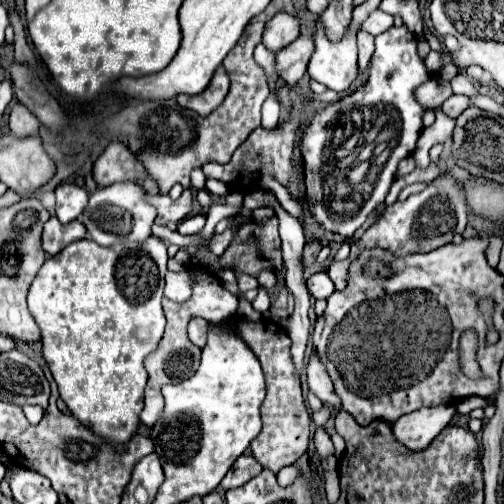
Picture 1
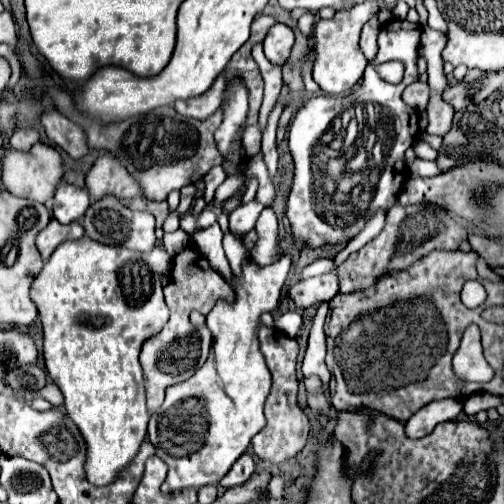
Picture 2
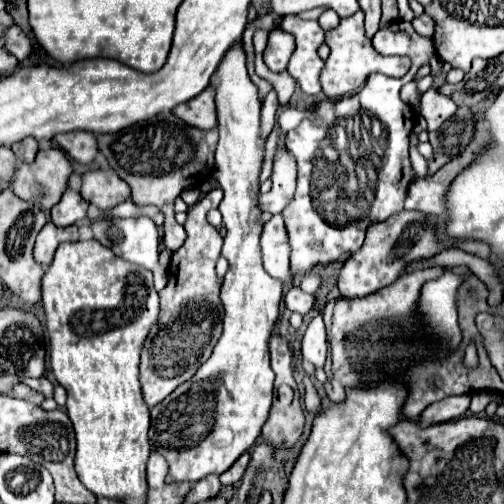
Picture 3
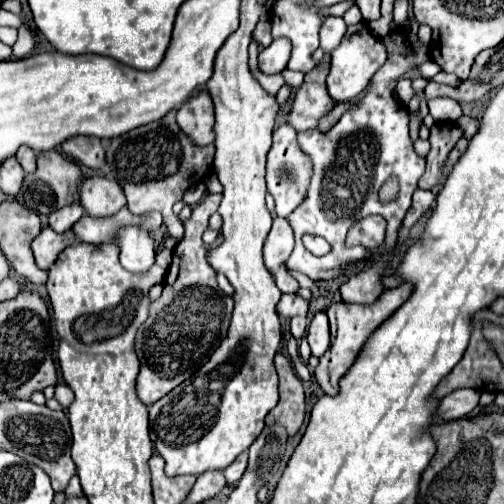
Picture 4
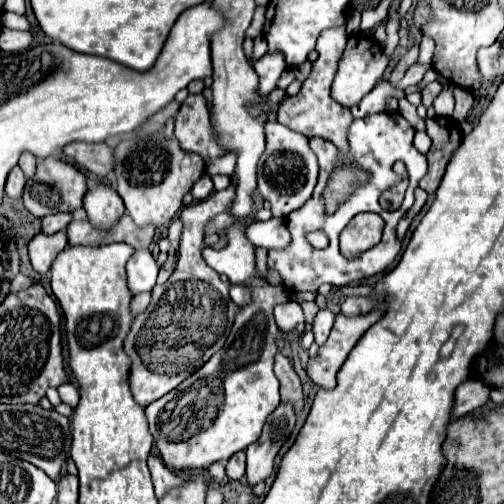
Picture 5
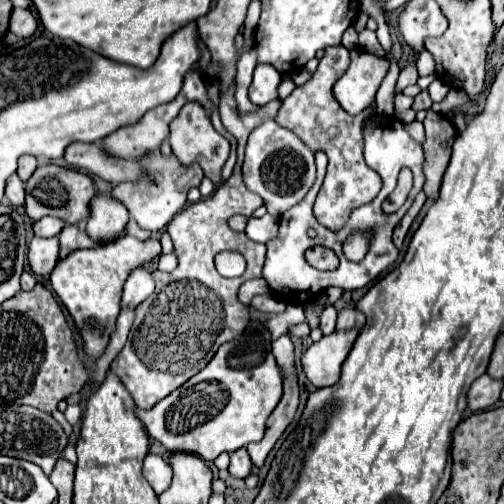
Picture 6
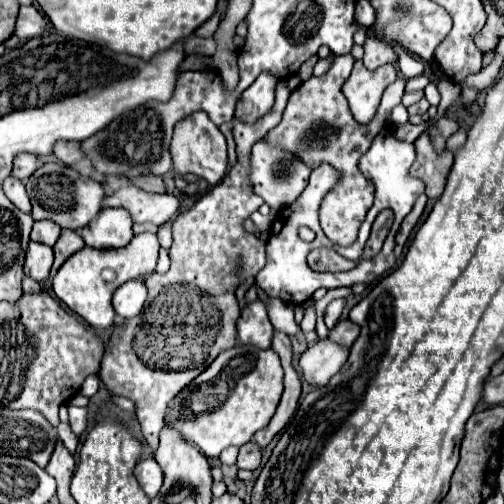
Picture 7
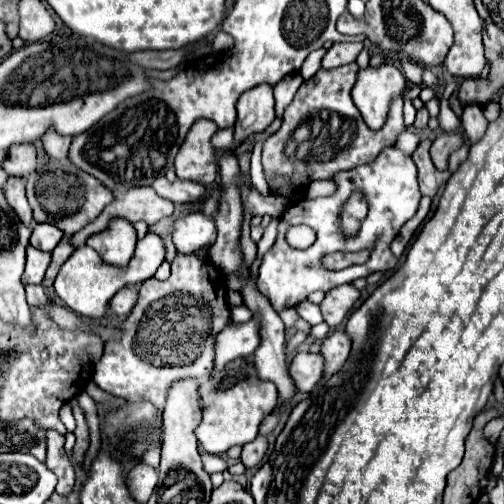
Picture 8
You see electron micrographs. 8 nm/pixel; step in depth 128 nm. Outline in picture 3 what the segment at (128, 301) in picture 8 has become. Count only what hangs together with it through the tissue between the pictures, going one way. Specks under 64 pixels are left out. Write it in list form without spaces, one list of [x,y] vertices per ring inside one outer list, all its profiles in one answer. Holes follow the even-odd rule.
[[[108,218],[94,222],[90,228],[94,238],[112,248],[118,258],[142,268],[158,264],[158,230],[150,218]]]

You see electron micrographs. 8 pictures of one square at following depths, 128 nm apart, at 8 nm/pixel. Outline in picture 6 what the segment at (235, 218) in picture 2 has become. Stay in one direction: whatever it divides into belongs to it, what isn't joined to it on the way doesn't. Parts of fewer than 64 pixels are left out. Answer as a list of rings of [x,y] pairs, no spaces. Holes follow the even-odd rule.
[[[252,48],[252,50],[244,52],[236,64],[236,100],[238,100],[240,112],[258,110],[258,106],[254,106],[248,100],[248,86],[252,82],[254,68],[256,68],[256,50]],[[266,120],[248,138],[242,176],[246,188],[260,194],[264,206],[268,208],[268,214],[282,216],[288,208],[298,204],[314,184],[314,154],[302,140],[294,136],[294,132],[278,126],[274,120]]]

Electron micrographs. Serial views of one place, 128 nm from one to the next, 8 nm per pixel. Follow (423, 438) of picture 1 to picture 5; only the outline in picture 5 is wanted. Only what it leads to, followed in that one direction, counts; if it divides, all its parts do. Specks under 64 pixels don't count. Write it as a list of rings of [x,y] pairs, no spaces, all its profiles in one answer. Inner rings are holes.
[[[472,378],[464,384],[458,386],[456,390],[456,404],[454,404],[454,418],[460,418],[460,416],[466,416],[470,414],[472,410],[484,406],[490,398],[490,384],[484,384],[484,380],[480,378]]]

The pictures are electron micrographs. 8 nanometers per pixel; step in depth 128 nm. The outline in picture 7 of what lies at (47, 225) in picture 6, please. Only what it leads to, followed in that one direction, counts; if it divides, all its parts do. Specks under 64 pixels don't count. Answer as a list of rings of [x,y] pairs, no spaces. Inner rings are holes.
[[[40,220],[40,222],[34,222],[34,228],[32,228],[32,240],[34,242],[40,242],[40,244],[48,244],[48,246],[54,246],[56,240],[60,236],[60,226],[52,224],[52,220]]]

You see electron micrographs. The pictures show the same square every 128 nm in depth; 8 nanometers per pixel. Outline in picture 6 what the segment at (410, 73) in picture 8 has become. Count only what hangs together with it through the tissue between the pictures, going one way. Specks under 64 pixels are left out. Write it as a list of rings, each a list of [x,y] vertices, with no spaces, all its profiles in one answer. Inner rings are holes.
[[[368,28],[360,32],[360,48],[366,48],[370,54],[374,54],[378,58],[386,58],[386,50],[380,46],[380,42],[376,38],[376,32],[372,32]]]

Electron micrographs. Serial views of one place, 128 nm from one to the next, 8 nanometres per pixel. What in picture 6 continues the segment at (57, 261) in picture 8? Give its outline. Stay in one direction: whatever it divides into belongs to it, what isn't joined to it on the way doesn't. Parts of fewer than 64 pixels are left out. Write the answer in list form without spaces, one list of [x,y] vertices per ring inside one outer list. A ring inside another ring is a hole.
[[[66,226],[58,236],[58,240],[60,240],[60,258],[66,258],[74,250],[96,246],[96,242],[92,242],[88,234],[80,230],[80,226]]]

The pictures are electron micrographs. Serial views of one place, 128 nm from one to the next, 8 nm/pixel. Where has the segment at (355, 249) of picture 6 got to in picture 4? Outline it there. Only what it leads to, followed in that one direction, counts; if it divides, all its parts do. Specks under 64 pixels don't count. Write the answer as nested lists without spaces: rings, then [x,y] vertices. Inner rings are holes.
[[[368,216],[364,220],[360,220],[360,224],[352,226],[348,236],[346,236],[346,244],[356,246],[362,244],[364,248],[380,248],[384,244],[384,232],[386,232],[386,224],[382,216]]]

